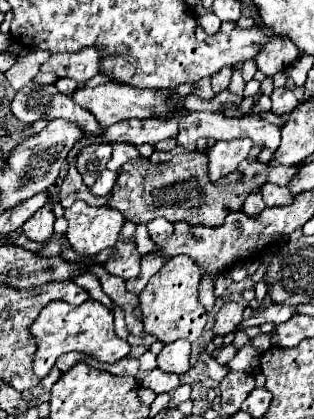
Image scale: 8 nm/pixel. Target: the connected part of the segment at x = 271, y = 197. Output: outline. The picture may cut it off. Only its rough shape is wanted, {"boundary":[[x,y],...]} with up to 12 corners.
{"boundary":[[267,184],[261,192],[267,206],[289,206],[289,188]]}

